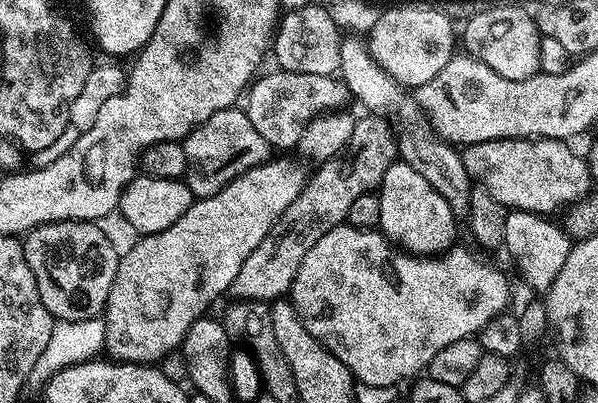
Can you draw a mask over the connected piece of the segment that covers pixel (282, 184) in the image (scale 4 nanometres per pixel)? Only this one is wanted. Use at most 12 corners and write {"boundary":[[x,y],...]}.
{"boundary":[[274,155],[118,258],[111,358],[157,363],[308,180]]}

